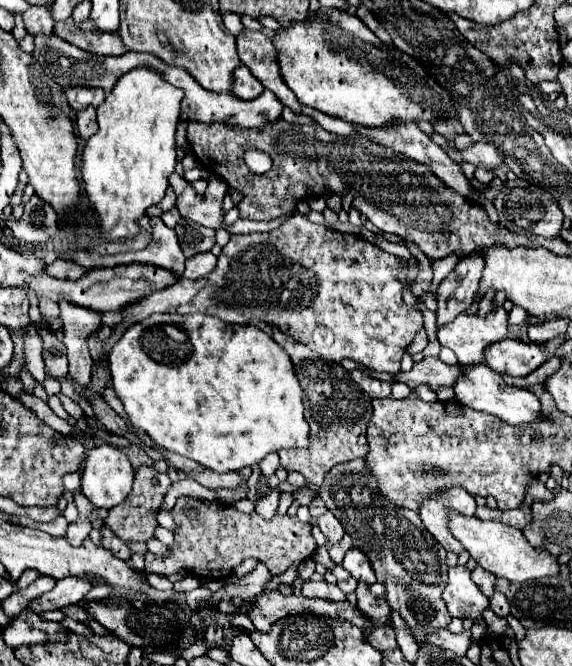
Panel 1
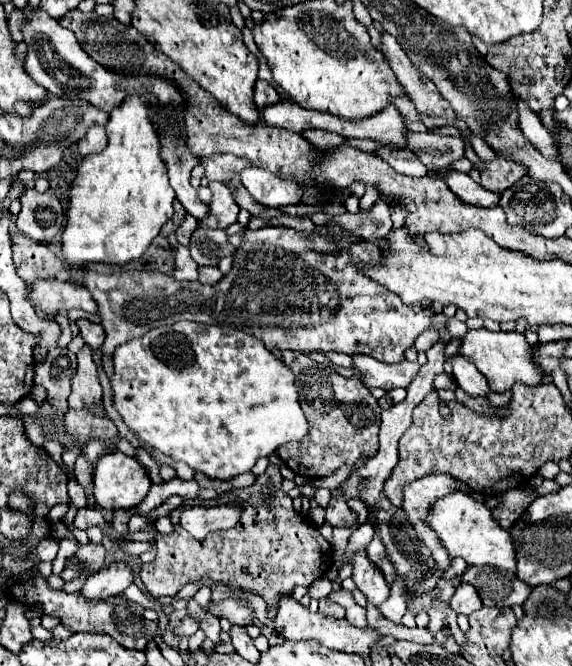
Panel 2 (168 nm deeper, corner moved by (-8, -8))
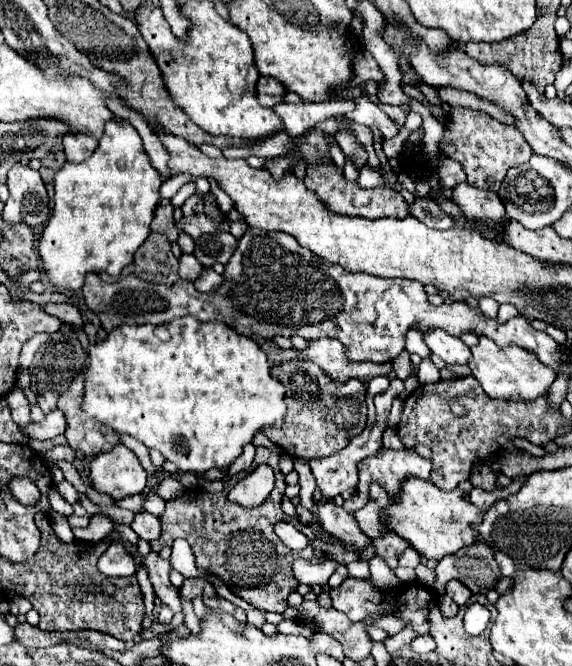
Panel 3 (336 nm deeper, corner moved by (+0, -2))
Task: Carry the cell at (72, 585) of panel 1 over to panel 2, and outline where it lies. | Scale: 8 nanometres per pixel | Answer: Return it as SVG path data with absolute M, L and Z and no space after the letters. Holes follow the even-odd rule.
M114 562L108 568L90 574L84 582L80 596L86 600L106 600L110 596L122 594L132 584L132 570L124 562Z

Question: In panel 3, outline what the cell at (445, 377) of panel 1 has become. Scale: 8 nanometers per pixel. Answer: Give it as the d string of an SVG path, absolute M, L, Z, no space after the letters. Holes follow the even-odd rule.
M320 338L312 340L304 350L288 348L282 350L278 348L272 340L264 340L260 346L266 356L270 366L278 366L290 360L308 360L320 366L336 384L344 384L348 378L358 378L360 382L370 382L374 376L388 376L392 372L392 364L374 364L374 362L362 362L354 364L346 360L344 346L338 340L332 338Z

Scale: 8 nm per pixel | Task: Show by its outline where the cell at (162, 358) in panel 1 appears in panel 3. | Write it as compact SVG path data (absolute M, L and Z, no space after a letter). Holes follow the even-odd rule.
M184 316L184 318L176 318L176 320L172 320L168 324L160 324L160 326L122 324L122 326L116 326L112 332L108 332L102 342L92 344L88 350L88 362L86 362L86 384L84 384L82 412L86 418L98 420L104 426L116 430L118 434L128 434L128 436L140 440L146 448L158 450L166 460L176 464L178 470L204 474L212 468L230 466L240 456L242 446L252 442L252 436L256 430L260 430L266 424L282 422L284 414L286 414L286 404L284 404L284 386L276 378L270 376L270 366L266 362L266 354L260 350L260 346L252 338L238 334L234 328L230 328L222 322L198 322L192 316Z

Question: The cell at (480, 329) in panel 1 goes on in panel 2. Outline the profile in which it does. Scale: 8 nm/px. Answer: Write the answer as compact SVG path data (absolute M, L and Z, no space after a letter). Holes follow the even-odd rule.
M486 328L468 330L468 334L462 338L462 344L458 350L458 354L464 354L464 358L468 358L476 366L476 370L480 370L480 374L484 374L488 378L490 388L498 394L506 392L516 382L524 382L524 384L532 384L532 386L540 384L544 374L542 374L542 370L538 370L534 366L530 352L532 352L532 348L528 346L524 334L518 334L516 330L492 332Z

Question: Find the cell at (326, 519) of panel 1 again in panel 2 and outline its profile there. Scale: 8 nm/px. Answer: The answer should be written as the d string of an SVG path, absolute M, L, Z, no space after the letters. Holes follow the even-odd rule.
M338 490L332 494L332 500L326 508L326 522L334 528L348 528L356 524L356 514L346 506L346 500Z

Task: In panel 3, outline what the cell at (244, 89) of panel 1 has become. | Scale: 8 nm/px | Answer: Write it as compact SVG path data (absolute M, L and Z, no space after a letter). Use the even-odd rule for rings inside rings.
M260 76L258 80L258 86L256 86L256 94L258 94L258 102L266 108L274 108L276 104L282 104L284 102L284 96L286 96L286 88L272 80L272 78L266 78L266 76Z

